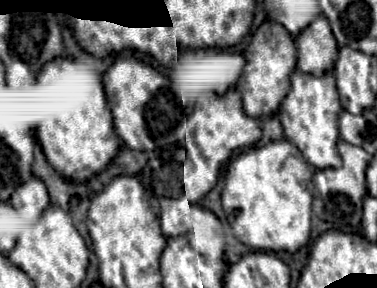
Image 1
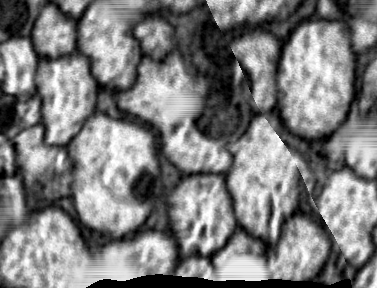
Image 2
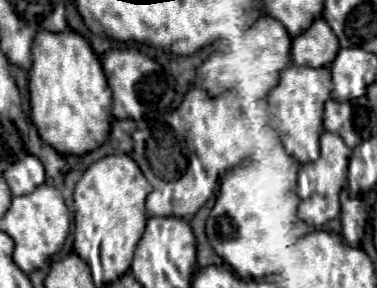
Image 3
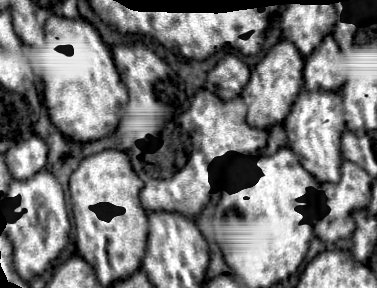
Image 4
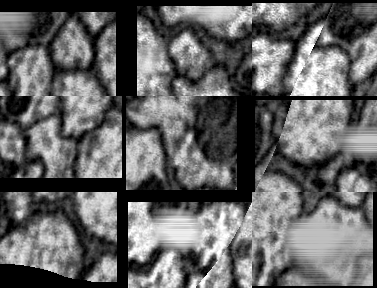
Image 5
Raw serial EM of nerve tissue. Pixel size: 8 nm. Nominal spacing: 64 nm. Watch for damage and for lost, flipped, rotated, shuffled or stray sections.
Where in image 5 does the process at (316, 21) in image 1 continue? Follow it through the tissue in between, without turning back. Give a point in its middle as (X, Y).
(72, 50)

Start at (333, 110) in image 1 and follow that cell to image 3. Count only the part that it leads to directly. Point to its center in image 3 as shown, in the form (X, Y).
(299, 101)

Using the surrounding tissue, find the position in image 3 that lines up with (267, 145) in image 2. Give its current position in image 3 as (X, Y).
(116, 186)

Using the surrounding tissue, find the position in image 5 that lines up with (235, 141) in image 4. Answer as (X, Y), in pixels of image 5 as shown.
(154, 117)

